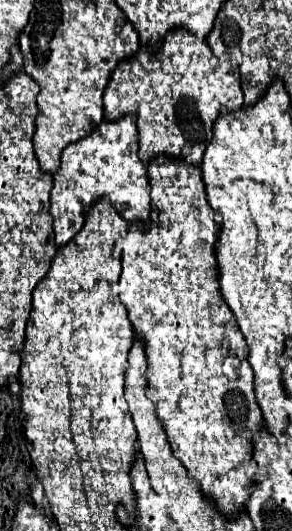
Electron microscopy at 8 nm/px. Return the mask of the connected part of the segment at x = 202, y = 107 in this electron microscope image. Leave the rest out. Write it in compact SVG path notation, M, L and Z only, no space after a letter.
M171 29L157 49L141 45L137 57L113 69L103 95L107 121L127 113L137 115L139 157L143 163L165 153L181 157L187 165L201 165L215 119L221 111L235 111L239 105L243 105L243 91L237 65L217 57L207 41L193 37L187 29Z

